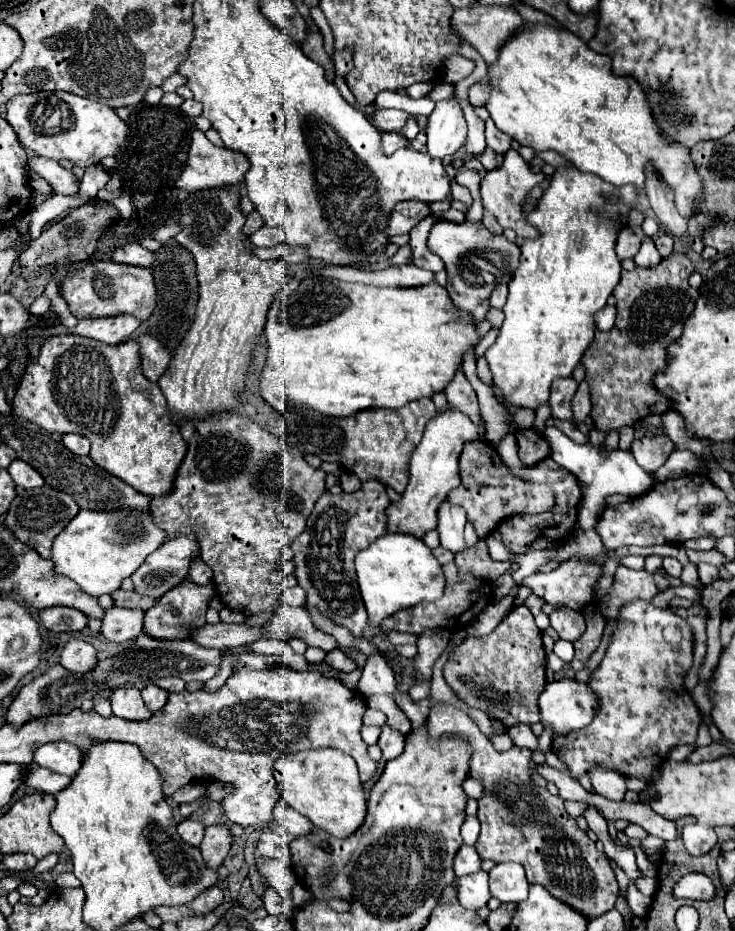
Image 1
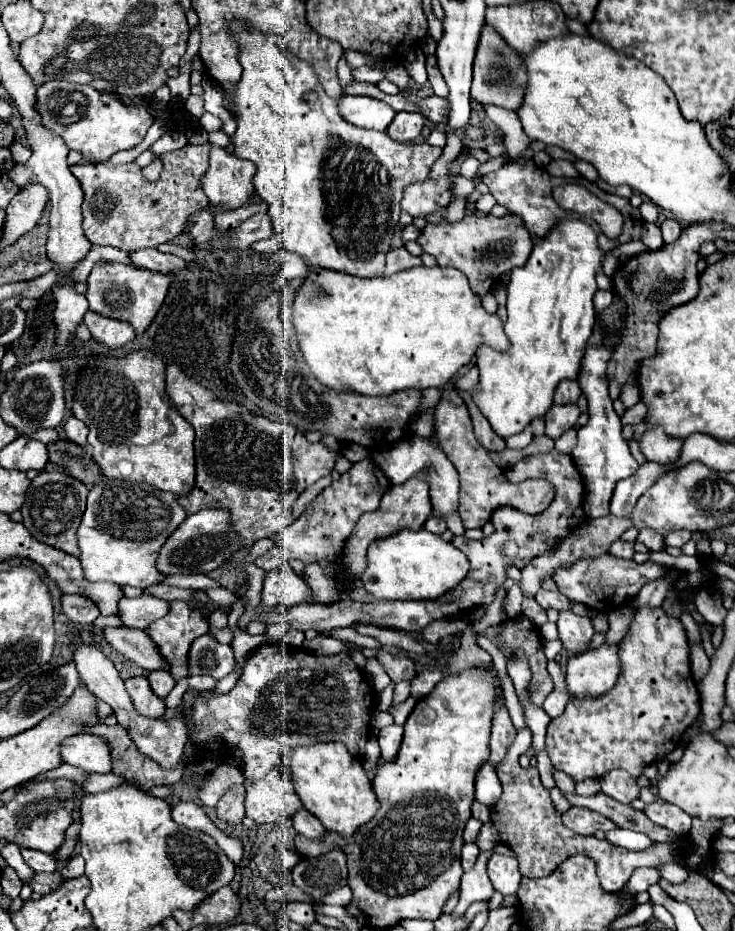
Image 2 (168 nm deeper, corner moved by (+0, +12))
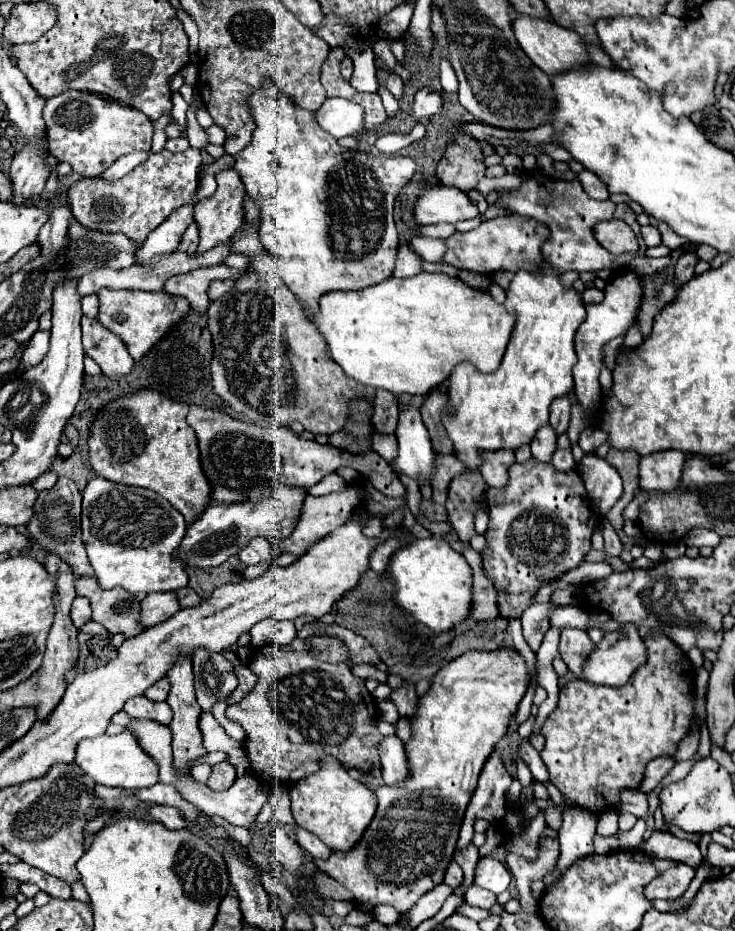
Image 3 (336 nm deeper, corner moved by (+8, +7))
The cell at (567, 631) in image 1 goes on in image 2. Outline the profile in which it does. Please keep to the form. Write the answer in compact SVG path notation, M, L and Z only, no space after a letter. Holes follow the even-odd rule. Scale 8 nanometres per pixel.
M560 612L558 632L564 648L572 654L580 654L588 650L588 644L594 636L594 626L590 618L576 616L574 612Z

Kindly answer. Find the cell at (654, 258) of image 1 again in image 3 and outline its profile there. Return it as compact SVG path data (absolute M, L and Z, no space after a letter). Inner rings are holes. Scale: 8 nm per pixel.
M646 225L646 227L642 227L640 233L642 233L642 239L644 239L644 243L646 243L648 247L656 247L656 245L660 245L660 233L658 233L656 227Z

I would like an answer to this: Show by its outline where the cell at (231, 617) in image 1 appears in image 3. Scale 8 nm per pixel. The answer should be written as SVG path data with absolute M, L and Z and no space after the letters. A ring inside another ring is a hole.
M94 477L82 493L82 541L102 589L122 587L130 593L154 593L186 587L188 575L182 561L172 561L172 551L180 545L184 531L186 521L182 513L150 489Z

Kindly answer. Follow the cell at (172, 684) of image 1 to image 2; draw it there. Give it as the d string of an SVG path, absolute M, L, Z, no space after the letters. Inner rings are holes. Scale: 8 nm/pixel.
M104 628L106 642L122 652L128 660L138 664L144 670L158 670L166 668L166 660L158 656L158 648L154 648L154 642L144 630L138 628Z

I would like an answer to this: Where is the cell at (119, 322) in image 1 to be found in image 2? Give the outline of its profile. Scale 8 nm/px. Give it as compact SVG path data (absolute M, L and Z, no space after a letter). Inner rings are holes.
M86 312L84 324L92 332L92 338L100 344L108 346L110 350L120 350L128 342L134 340L136 332L130 324L122 324L120 320L110 320L106 316L98 316L96 312Z

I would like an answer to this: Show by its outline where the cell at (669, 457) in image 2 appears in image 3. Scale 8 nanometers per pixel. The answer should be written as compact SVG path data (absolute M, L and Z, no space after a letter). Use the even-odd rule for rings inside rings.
M670 449L640 457L640 487L646 491L672 491L682 475L684 453Z

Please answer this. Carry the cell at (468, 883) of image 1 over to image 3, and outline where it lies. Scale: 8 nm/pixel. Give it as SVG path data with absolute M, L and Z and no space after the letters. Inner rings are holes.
M472 885L466 891L464 899L466 899L468 905L472 905L472 907L484 907L484 909L494 907L494 903L496 903L496 895L490 893L490 891L486 891L486 889L482 889L482 887L478 887L478 885Z

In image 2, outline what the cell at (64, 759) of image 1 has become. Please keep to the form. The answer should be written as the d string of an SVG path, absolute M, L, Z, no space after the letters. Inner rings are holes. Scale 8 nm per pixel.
M78 734L66 744L62 744L64 762L78 766L86 772L108 774L112 772L112 752L110 744L102 736L94 734Z

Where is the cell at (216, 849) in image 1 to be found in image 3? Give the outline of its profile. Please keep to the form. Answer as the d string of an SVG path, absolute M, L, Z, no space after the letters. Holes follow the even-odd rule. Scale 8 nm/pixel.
M224 761L224 763L214 765L214 771L208 779L208 785L214 791L226 791L234 781L236 781L236 769L228 761Z

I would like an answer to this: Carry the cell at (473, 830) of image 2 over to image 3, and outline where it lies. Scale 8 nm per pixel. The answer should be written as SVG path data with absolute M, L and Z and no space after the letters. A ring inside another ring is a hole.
M470 843L466 849L462 851L456 851L454 853L454 859L460 863L460 867L464 869L464 883L462 883L462 893L472 885L472 879L474 879L474 867L478 863L478 847L474 843Z

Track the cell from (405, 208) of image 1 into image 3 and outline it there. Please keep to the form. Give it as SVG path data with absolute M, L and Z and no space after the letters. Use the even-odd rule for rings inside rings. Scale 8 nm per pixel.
M448 185L426 189L414 205L414 221L418 225L458 223L464 219L474 219L476 215L478 209L470 203L466 193Z

